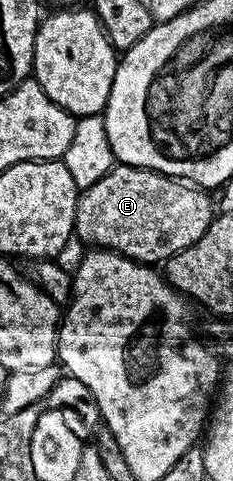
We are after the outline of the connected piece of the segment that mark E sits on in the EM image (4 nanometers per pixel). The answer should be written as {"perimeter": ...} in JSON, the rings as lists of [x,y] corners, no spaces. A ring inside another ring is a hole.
{"perimeter":[[[119,164],[113,166],[94,185],[81,190],[74,214],[75,236],[90,243],[86,245],[117,251],[119,255],[138,263],[158,265],[166,262],[180,249],[195,244],[207,231],[215,214],[209,195],[211,194],[207,190],[196,188],[173,176],[163,175],[162,172]]]}

